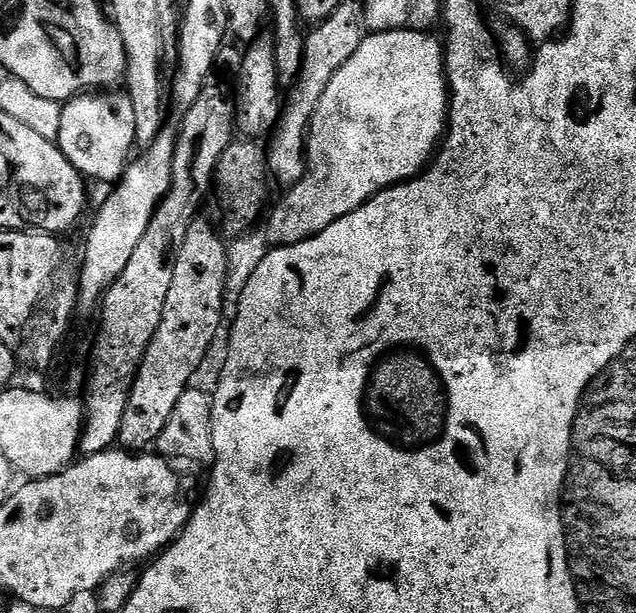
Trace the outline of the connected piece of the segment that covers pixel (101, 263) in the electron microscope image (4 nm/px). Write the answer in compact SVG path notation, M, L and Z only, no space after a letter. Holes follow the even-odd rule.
M162 128L153 145L142 150L139 156L143 157L136 156L128 164L122 177L112 188L116 189L104 199L103 206L87 233L87 246L83 249L83 266L79 269L79 281L77 280L77 301L80 306L98 306L107 288L119 278L121 271L125 271L125 263L129 263L137 243L141 243L153 219L155 208L171 186L169 179L173 175L176 138L174 128ZM155 168L163 169L163 173L154 173L151 169Z

